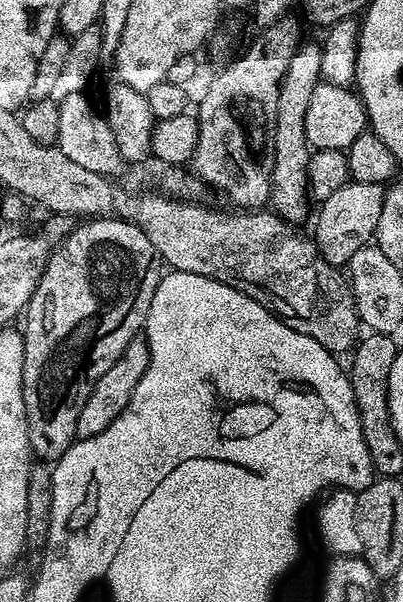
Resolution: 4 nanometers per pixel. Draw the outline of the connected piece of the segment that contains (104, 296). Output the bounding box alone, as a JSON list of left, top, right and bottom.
[22,218,164,462]

